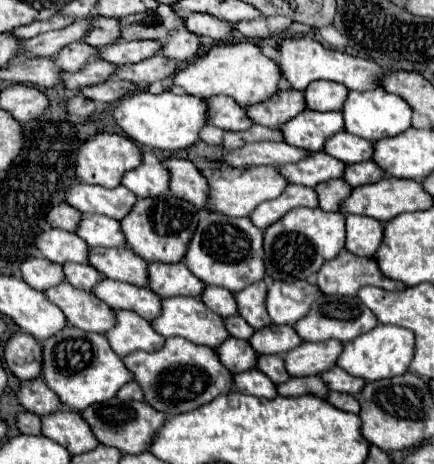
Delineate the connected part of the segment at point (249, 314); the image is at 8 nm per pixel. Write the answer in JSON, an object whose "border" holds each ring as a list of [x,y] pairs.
{"border":[[[258,282],[258,284],[252,284],[252,286],[244,288],[244,292],[238,292],[236,294],[236,302],[238,302],[240,316],[250,326],[254,326],[256,330],[266,328],[266,326],[272,324],[272,318],[268,316],[266,306],[264,306],[266,292],[268,292],[266,282]]]}

